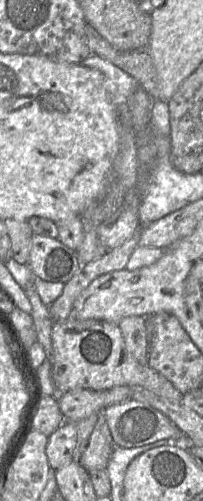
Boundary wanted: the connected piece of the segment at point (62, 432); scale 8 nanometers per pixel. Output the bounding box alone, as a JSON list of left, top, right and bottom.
[46,421,77,471]

